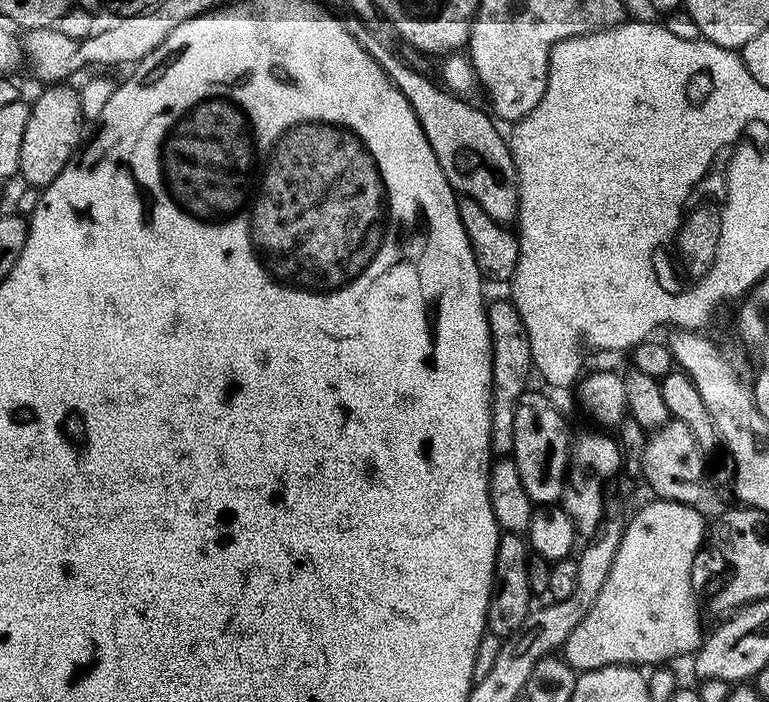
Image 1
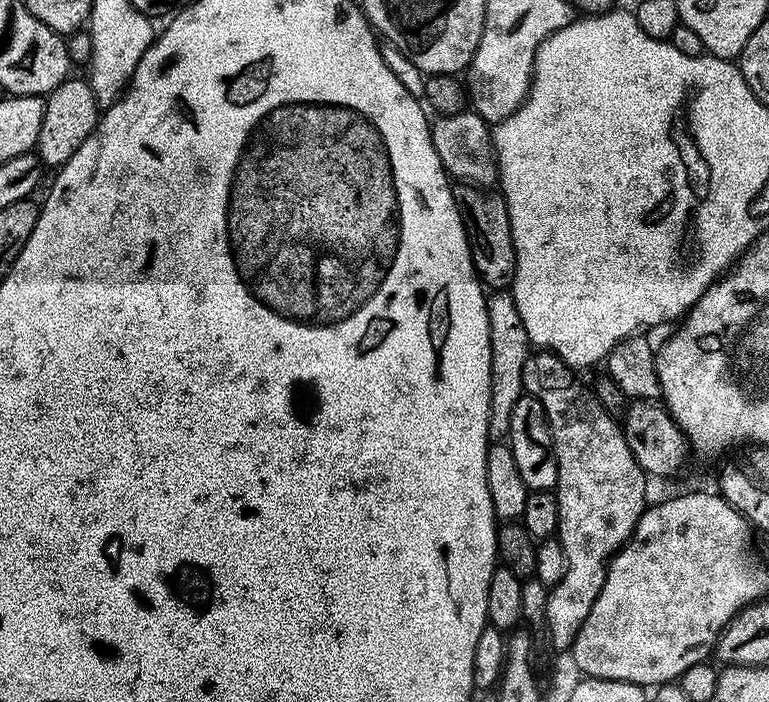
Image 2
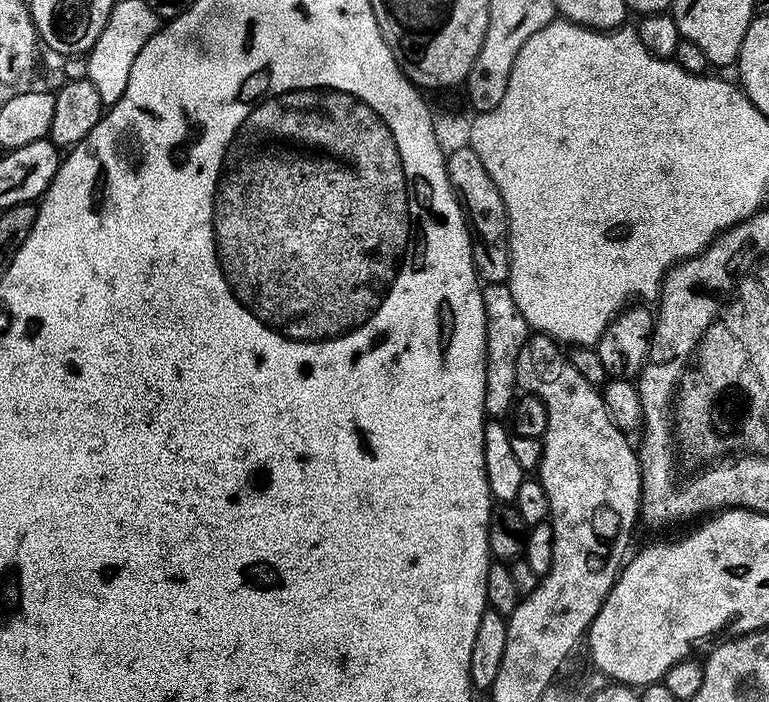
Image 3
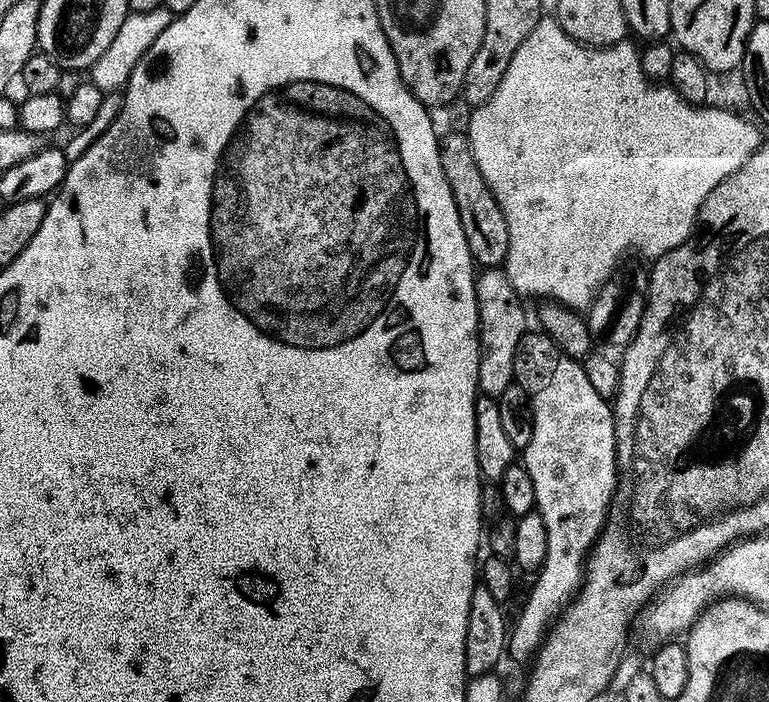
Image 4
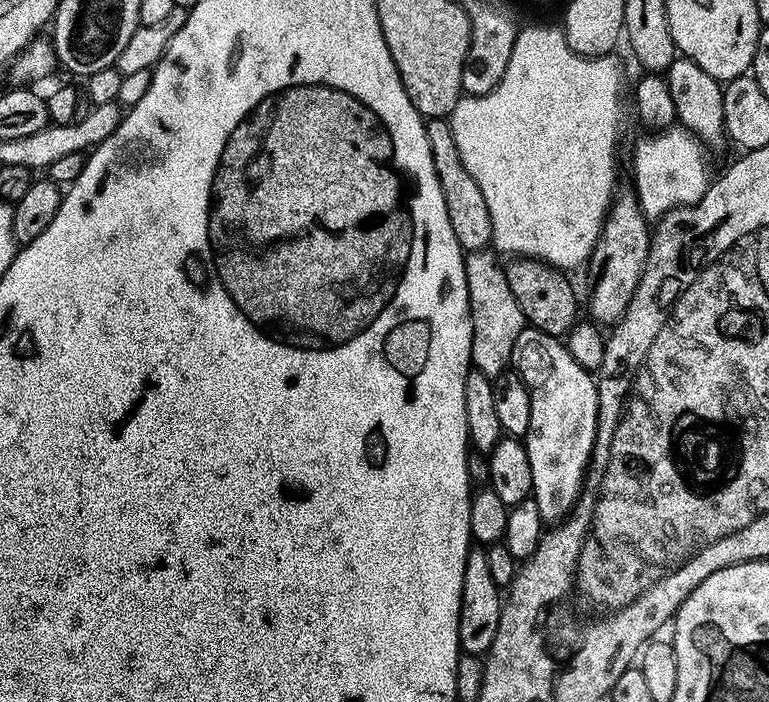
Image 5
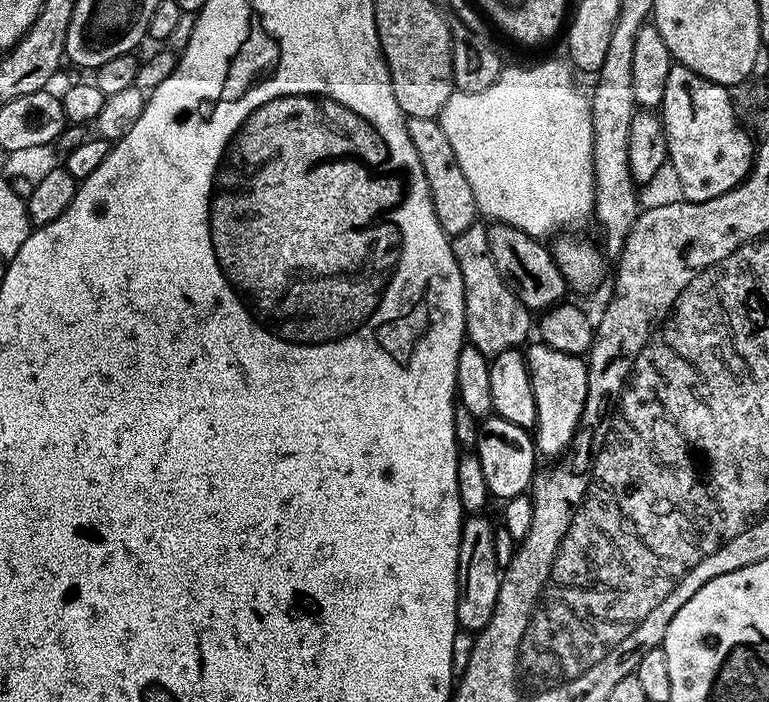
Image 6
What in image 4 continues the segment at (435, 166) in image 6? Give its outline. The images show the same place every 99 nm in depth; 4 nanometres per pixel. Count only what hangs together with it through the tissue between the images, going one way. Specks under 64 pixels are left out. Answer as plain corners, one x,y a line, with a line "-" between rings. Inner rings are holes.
463,131
448,132
445,136
443,133
440,140
440,161
442,162
442,174
446,174
446,182
454,194
454,202
458,206
462,234
466,234
466,246
470,250
473,261
481,269
501,267
510,246
506,218
498,206
486,178
482,178
482,170
478,170
474,150

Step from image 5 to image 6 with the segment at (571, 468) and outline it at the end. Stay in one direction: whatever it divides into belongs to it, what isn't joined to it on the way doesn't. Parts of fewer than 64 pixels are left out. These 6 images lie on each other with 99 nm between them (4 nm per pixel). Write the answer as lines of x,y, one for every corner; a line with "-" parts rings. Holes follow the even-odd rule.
543,342
535,343
527,345
526,359
536,395
536,451
541,457
559,457
571,445
580,426
580,412
584,409
588,389
588,367
579,356
563,355

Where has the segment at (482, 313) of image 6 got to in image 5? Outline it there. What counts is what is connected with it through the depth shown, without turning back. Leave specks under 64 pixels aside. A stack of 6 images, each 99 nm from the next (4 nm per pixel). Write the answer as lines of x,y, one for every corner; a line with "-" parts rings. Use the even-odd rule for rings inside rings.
483,248
464,257
466,290
472,315
472,368
490,377
509,371
514,342
526,327
521,306
507,282
505,265
495,251

